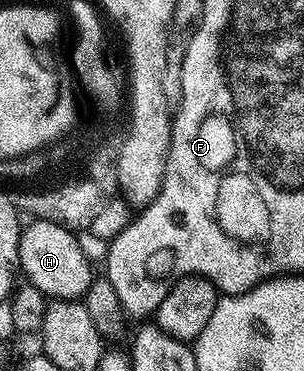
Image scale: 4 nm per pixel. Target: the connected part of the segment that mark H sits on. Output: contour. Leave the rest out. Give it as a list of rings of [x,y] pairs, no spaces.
[[[33,218],[31,222],[29,227],[27,224],[21,230],[18,245],[18,267],[23,278],[33,283],[49,300],[83,300],[86,289],[94,278],[94,272],[88,264],[88,255],[84,252],[83,245],[76,240],[77,232],[45,219]]]

